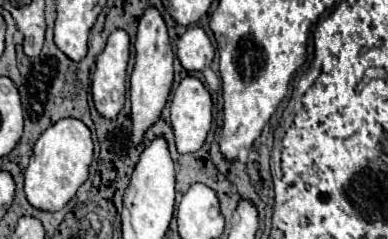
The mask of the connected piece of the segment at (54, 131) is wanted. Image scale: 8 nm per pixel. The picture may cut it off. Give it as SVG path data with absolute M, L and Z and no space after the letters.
M74 117L60 119L48 127L34 145L34 153L24 171L26 183L24 193L28 201L44 211L60 211L78 191L78 187L88 179L88 169L94 157L94 143L90 129Z

